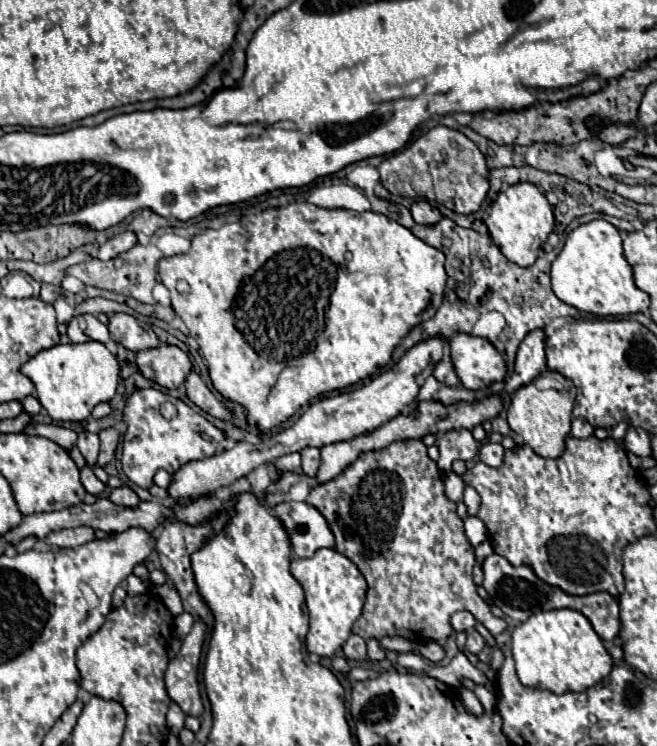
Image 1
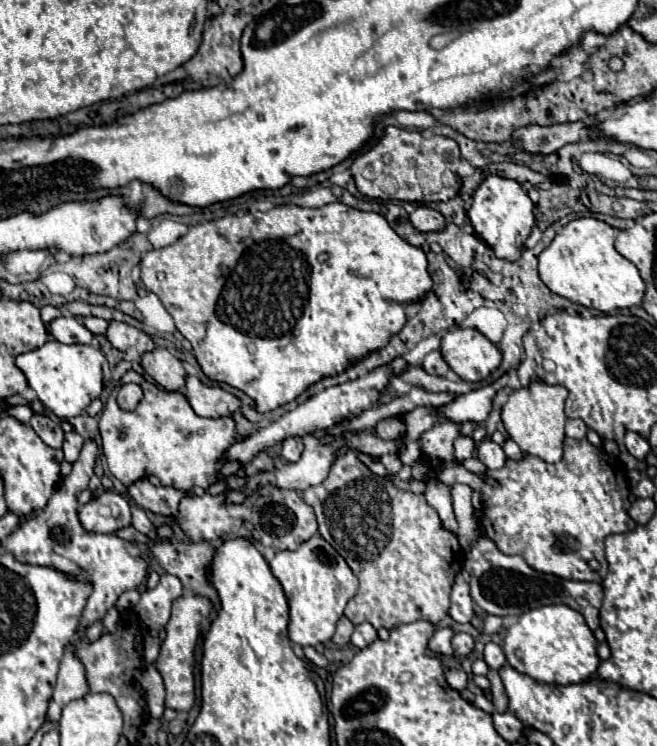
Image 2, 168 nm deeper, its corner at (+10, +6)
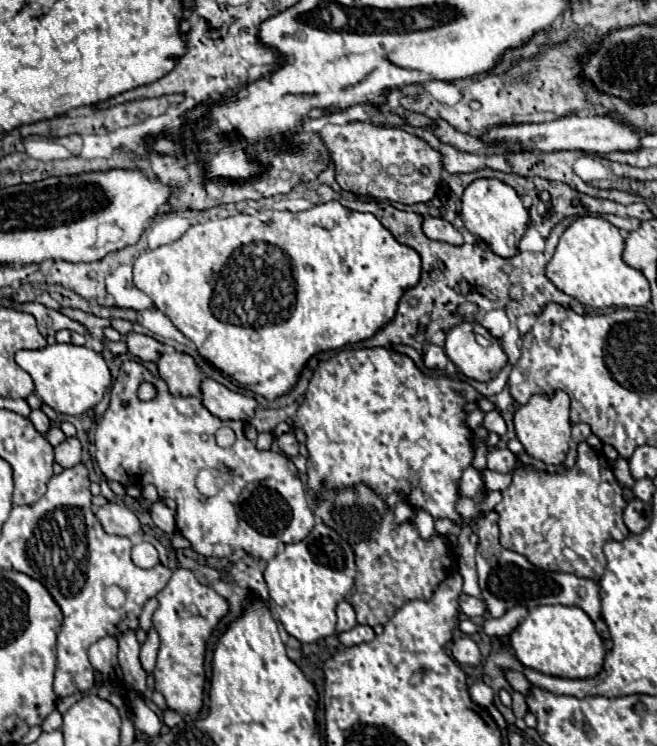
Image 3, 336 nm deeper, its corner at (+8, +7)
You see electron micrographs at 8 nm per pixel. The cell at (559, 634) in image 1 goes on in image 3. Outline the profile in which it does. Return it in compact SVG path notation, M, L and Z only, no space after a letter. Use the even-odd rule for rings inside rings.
M538 606L510 634L510 646L516 658L532 670L560 678L592 678L602 670L604 642L594 630L594 622L580 608L568 606Z

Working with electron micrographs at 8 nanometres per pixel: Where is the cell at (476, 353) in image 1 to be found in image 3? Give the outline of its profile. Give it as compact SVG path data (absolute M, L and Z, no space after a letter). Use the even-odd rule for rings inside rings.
M462 322L446 332L444 350L446 356L458 366L458 370L466 378L480 380L480 382L492 380L508 362L500 342L494 336L490 336L490 332L470 322ZM478 332L484 338L488 338L490 342L488 346L480 346L476 342Z

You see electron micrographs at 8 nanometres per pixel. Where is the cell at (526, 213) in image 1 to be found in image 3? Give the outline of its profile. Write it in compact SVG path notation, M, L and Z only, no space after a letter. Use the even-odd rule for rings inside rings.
M480 178L474 180L462 194L462 208L460 208L460 218L464 222L464 228L470 234L476 234L484 240L484 244L496 252L502 258L510 258L516 254L516 244L520 242L520 236L524 236L528 228L528 210L522 206L520 196L516 190L500 180L492 178Z

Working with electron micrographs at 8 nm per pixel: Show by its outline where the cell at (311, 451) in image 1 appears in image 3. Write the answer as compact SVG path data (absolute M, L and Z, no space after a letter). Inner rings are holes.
M292 432L280 434L280 436L278 436L278 448L280 448L286 456L296 456L296 454L298 454L298 440L294 438Z

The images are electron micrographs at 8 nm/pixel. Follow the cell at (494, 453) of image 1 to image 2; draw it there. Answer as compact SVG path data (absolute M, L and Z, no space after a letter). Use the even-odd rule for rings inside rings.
M486 437L482 443L478 443L476 447L476 457L488 467L488 469L502 469L502 465L506 463L506 455L502 451L502 447L494 441L490 441L490 437Z

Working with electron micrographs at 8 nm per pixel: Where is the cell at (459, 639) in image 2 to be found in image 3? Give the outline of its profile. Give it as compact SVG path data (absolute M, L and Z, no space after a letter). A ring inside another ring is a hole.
M468 636L454 642L452 656L458 664L464 664L464 666L478 666L480 664L480 650L478 650L476 642L470 640Z

